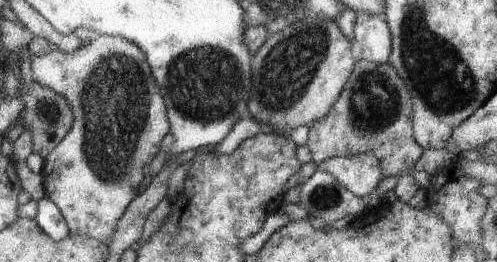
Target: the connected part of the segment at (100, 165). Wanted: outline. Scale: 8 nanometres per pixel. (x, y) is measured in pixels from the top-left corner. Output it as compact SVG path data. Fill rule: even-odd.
M115 36L95 37L77 52L67 54L61 49L30 57L32 78L65 96L73 108L75 122L69 134L46 159L41 170L46 197L63 211L71 236L87 236L109 243L118 229L119 221L139 196L139 186L148 164L159 154L159 144L171 132L166 99L155 80L147 54L135 42Z

